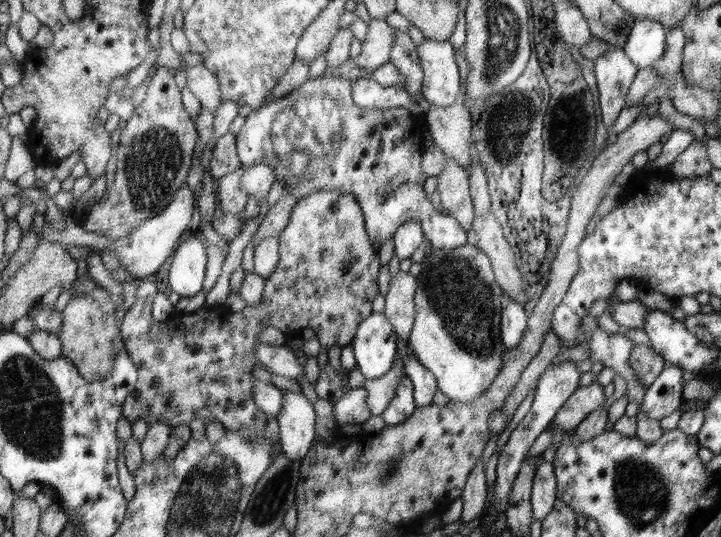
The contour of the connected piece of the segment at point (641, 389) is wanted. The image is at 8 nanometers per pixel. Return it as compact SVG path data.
M598 326L587 338L589 358L592 362L601 362L602 366L612 368L615 374L626 380L626 392L629 400L634 400L640 407L647 388L637 379L631 367L634 341L626 337L624 330L608 334Z

